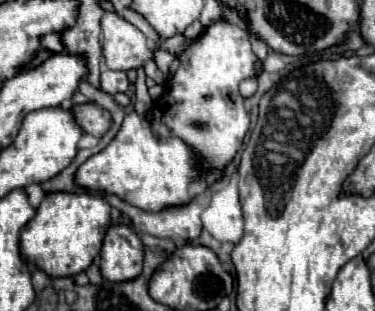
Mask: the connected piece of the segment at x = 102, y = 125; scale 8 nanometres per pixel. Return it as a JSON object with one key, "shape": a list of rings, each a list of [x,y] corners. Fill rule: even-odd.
{"shape":[[[96,103],[74,105],[74,111],[78,111],[78,123],[82,123],[84,133],[102,137],[112,127],[112,115]]]}

